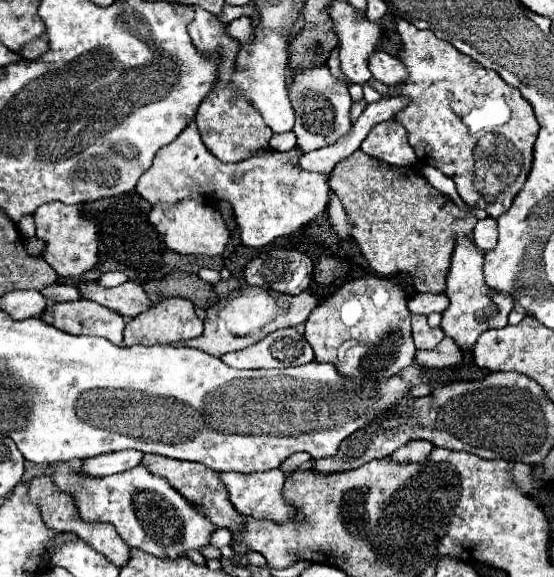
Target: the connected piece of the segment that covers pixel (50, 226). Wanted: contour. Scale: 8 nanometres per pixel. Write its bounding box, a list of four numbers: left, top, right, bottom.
[33,202,99,276]

